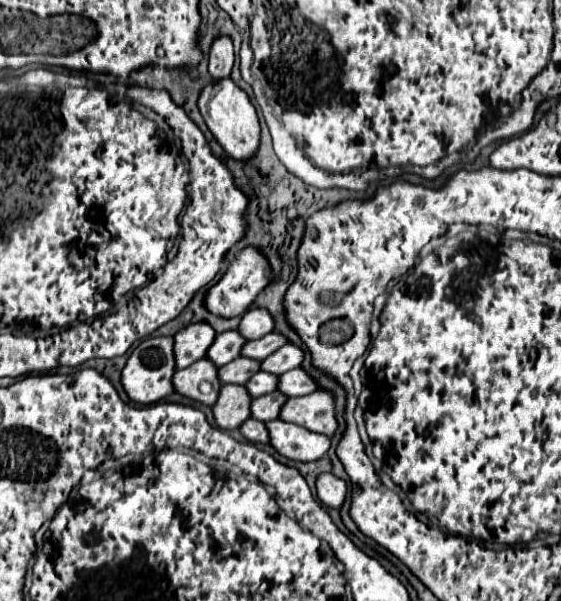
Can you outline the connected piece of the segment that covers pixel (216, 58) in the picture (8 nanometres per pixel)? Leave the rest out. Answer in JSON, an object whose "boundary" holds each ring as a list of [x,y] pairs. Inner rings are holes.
{"boundary":[[[221,36],[213,42],[209,52],[209,74],[213,80],[223,80],[231,76],[233,68],[233,42],[227,36]]]}

